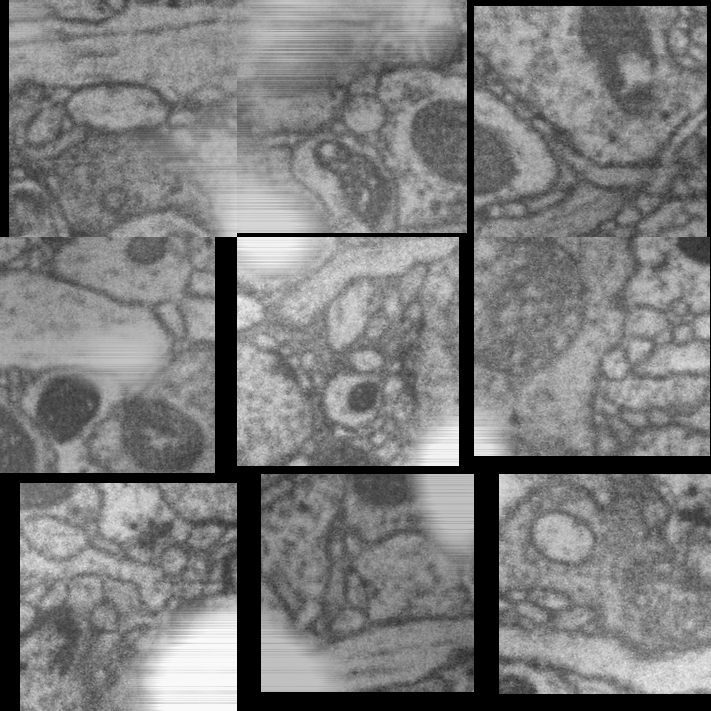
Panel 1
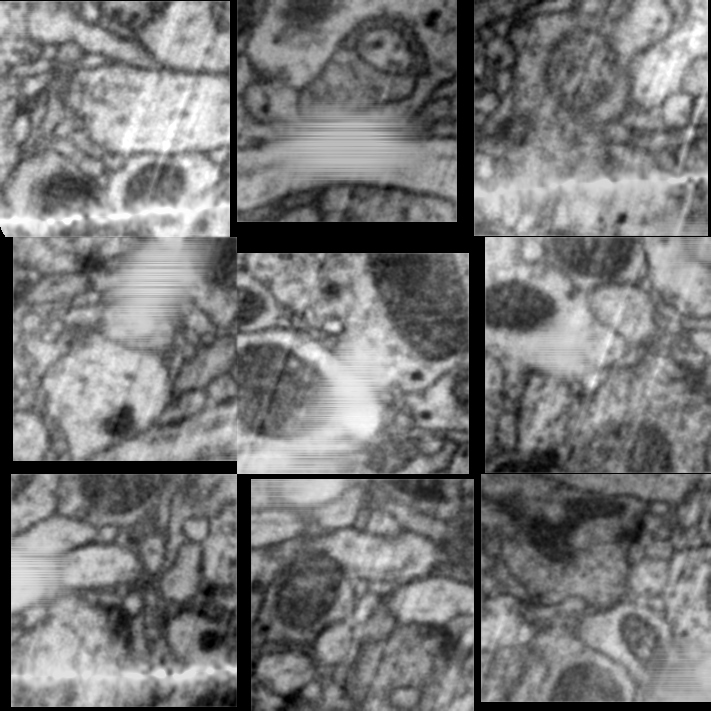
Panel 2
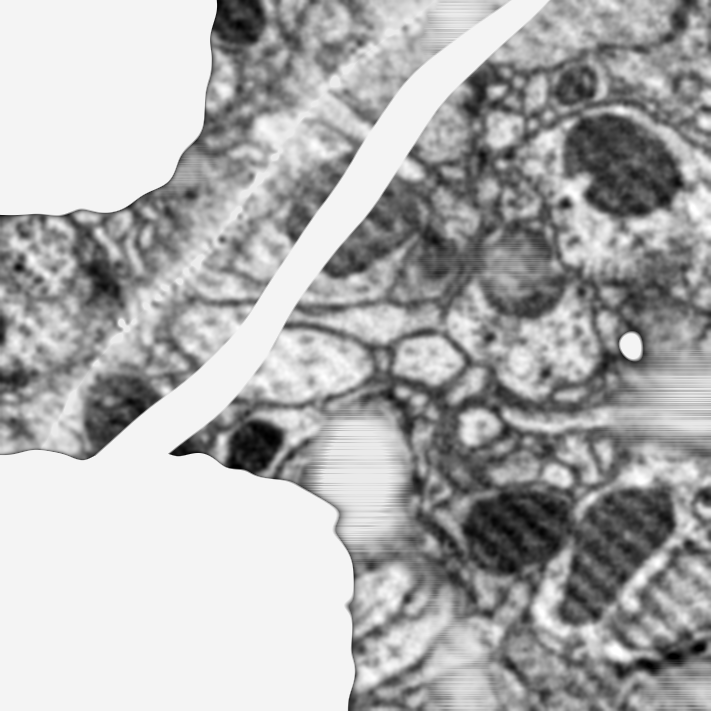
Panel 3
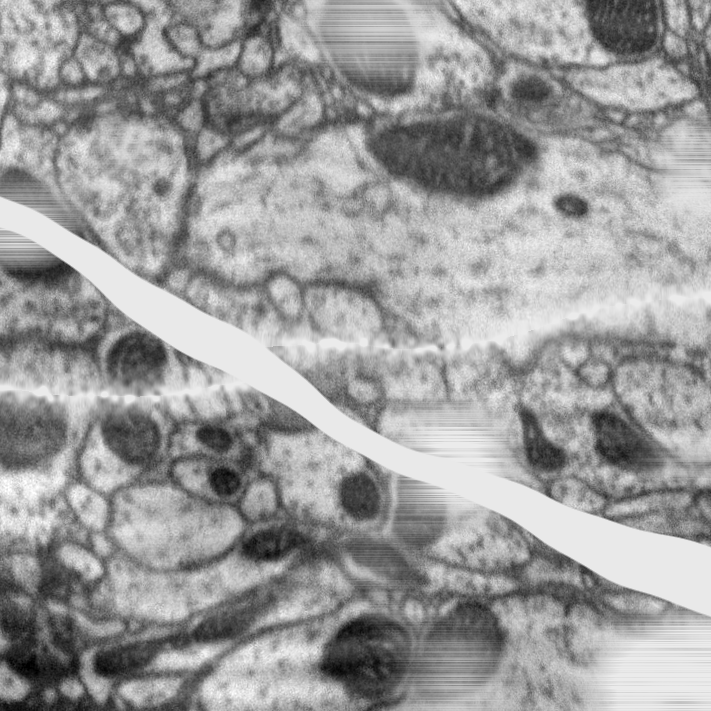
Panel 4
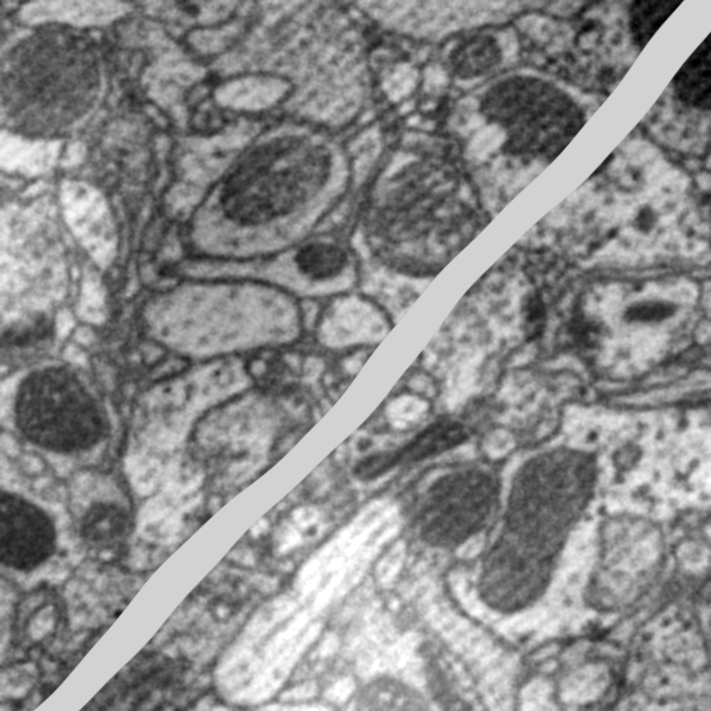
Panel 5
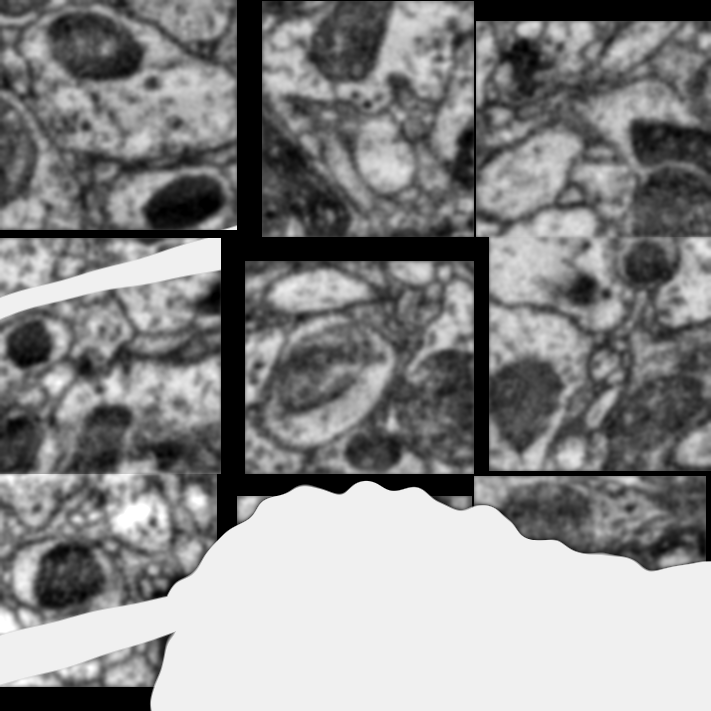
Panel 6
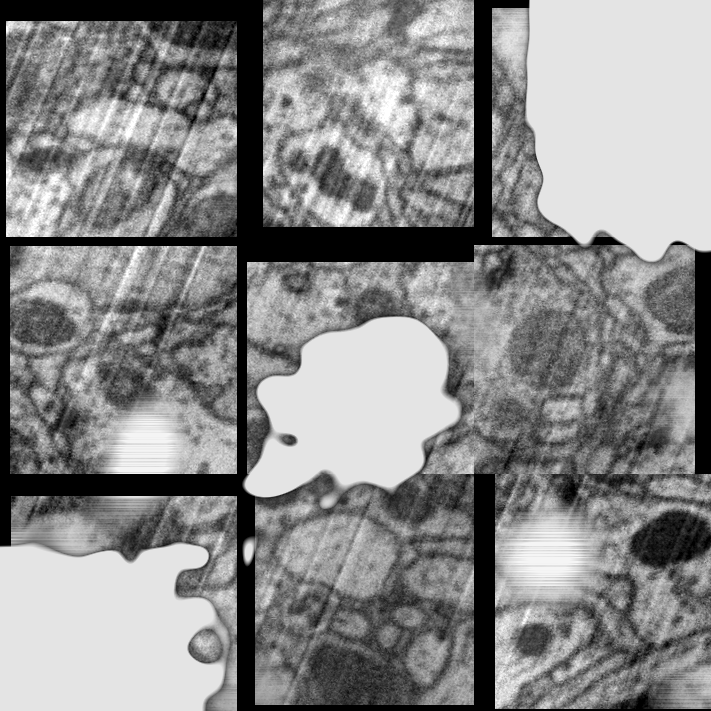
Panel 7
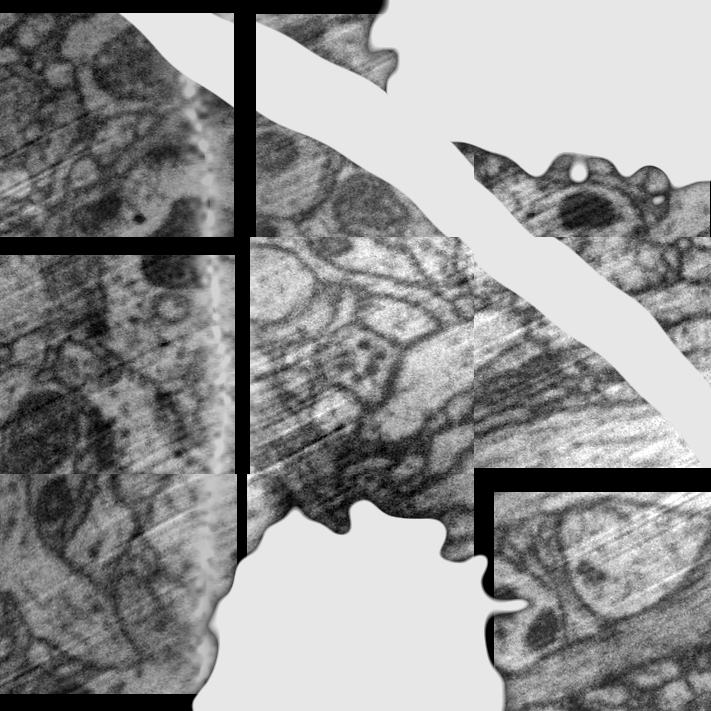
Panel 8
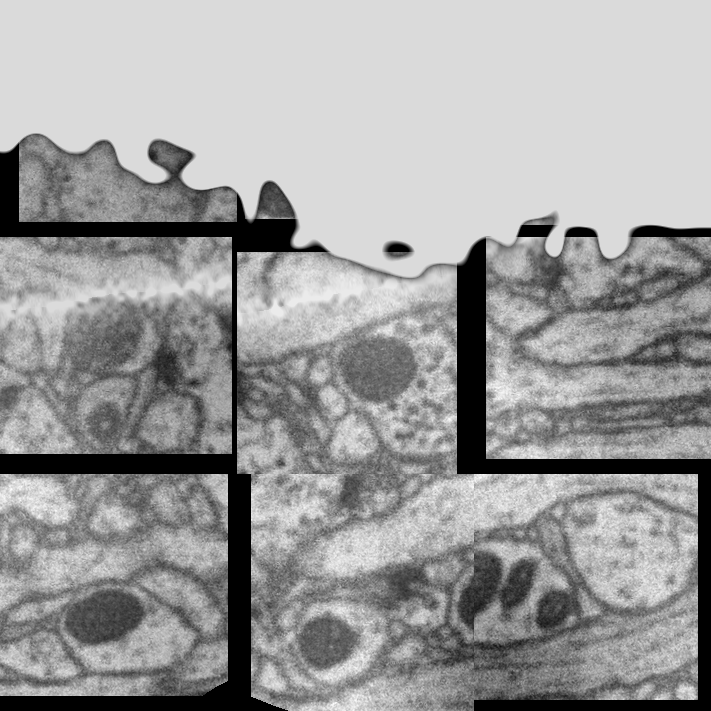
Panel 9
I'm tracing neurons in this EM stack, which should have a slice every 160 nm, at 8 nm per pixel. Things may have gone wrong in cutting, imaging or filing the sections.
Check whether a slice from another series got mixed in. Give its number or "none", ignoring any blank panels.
4

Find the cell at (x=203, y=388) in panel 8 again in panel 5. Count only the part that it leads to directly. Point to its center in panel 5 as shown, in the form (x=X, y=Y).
(x=167, y=485)

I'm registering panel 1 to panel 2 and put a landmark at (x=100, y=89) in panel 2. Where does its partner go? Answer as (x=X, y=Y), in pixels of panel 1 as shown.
(x=33, y=299)

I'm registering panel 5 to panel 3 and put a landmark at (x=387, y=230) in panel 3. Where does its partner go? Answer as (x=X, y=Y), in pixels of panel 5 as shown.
(x=278, y=186)

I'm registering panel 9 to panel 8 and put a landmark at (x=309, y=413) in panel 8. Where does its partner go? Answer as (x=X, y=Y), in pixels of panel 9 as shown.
(x=342, y=420)

